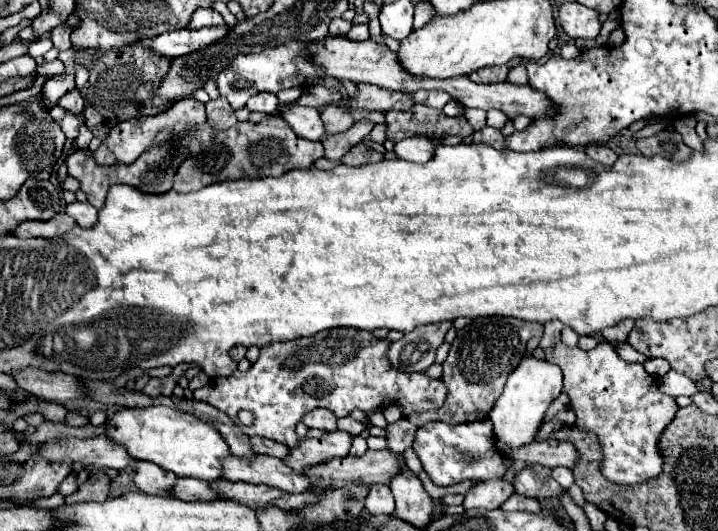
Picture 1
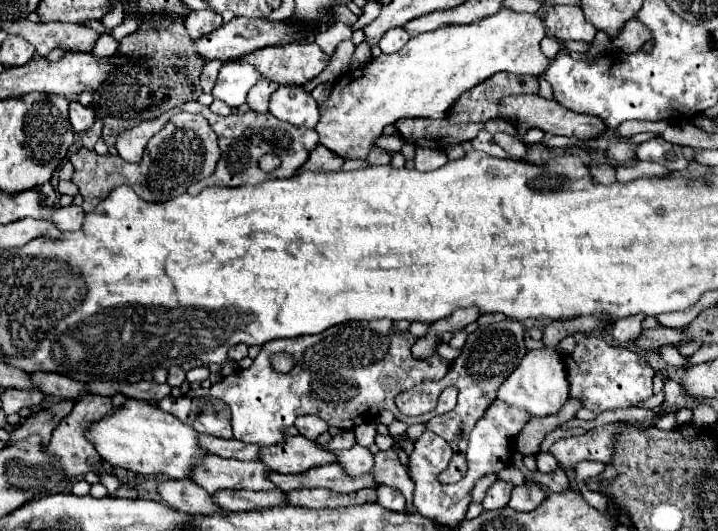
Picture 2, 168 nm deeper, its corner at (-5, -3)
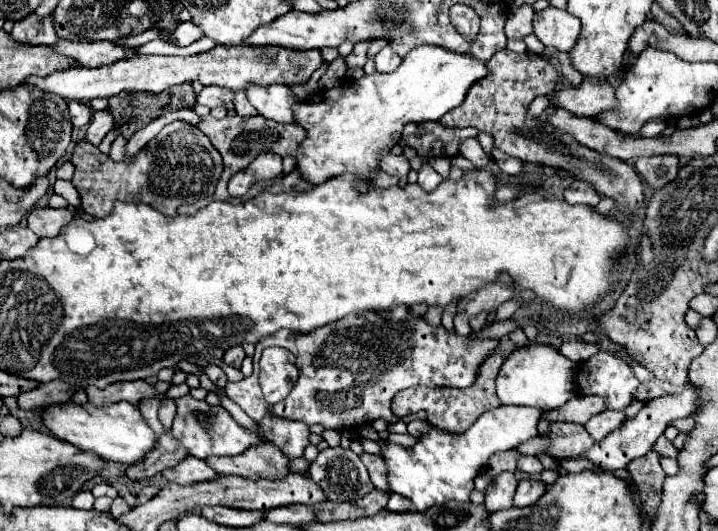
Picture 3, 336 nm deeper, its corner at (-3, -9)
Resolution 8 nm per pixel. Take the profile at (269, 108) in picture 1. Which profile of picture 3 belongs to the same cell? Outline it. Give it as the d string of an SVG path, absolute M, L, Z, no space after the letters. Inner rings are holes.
M235 91L235 111L241 115L241 117L251 117L251 115L257 115L255 107L249 103L247 99L247 93L245 91Z

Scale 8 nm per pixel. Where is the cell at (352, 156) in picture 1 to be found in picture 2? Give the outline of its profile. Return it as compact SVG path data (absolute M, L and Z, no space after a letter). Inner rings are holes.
M373 147L369 151L369 157L367 157L367 163L369 165L389 165L391 163L391 153L381 149L381 147Z

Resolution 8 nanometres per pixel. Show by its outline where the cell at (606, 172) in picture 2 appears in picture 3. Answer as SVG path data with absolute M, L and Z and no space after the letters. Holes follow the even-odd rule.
M579 179L569 183L569 187L565 189L565 197L571 203L587 203L587 205L597 205L601 201L601 195L593 189L593 185Z

